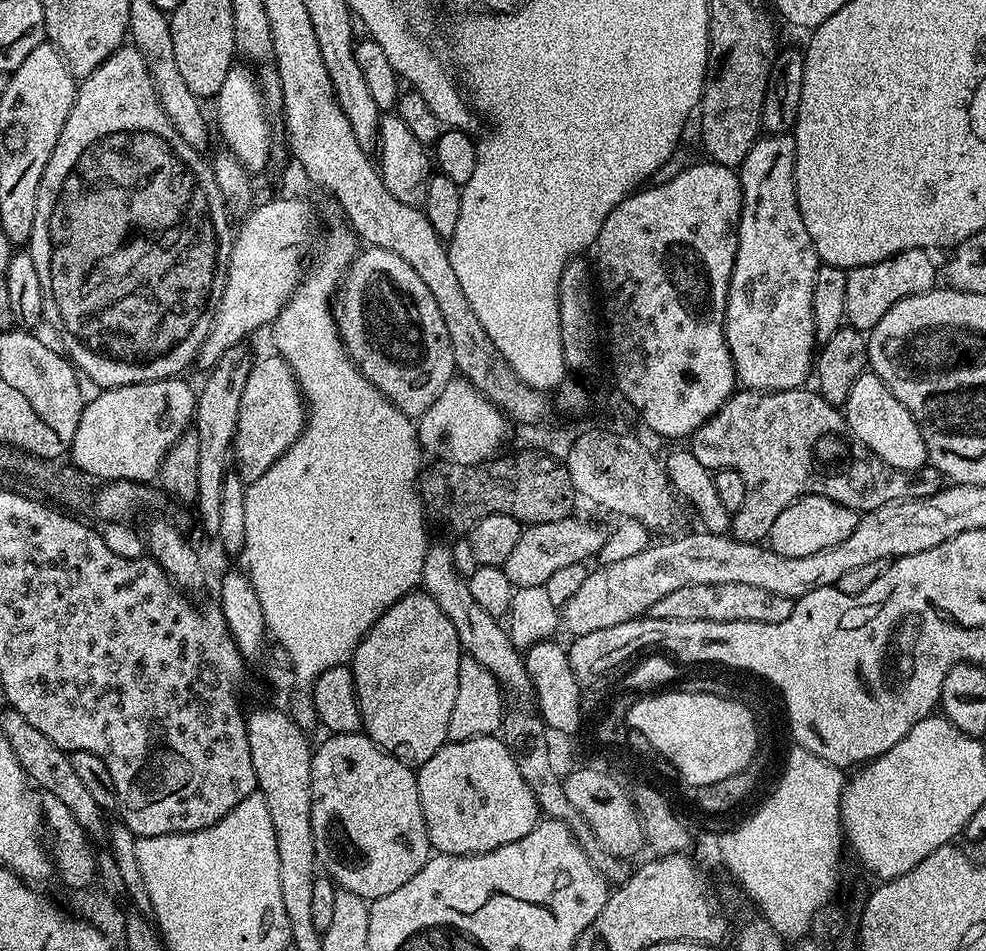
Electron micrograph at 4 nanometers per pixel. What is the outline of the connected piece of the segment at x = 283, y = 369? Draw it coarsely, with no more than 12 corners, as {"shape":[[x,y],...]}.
{"shape":[[279,354],[251,361],[234,460],[255,482],[300,436],[306,401]]}

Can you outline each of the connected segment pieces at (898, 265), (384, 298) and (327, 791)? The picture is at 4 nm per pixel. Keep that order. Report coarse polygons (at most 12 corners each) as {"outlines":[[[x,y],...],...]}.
{"outlines":[[[911,248],[847,269],[845,321],[870,330],[890,306],[938,284]],[[368,246],[334,297],[352,363],[419,418],[457,375],[446,322]],[[360,732],[312,754],[317,865],[369,902],[430,845],[416,772]]]}

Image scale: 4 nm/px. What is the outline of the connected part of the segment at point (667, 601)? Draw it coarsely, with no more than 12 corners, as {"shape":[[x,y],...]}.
{"shape":[[742,582],[695,584],[650,606],[654,620],[786,622],[793,600]]}

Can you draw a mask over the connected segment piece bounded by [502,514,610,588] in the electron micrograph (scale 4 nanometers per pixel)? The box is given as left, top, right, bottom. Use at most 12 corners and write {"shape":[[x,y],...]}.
{"shape":[[575,520],[529,524],[503,564],[516,588],[584,564],[610,532]]}

